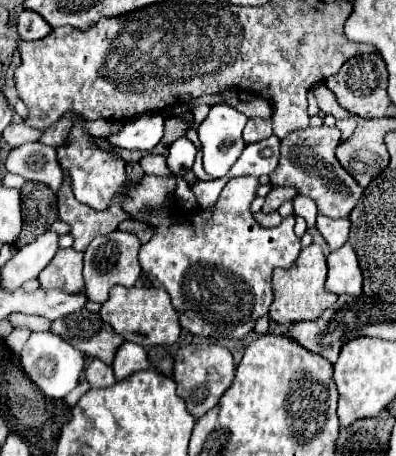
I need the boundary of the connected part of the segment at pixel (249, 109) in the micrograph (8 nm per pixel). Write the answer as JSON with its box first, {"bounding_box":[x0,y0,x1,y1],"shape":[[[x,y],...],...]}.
{"bounding_box":[236,98,272,118],"shape":[[[254,98],[254,100],[250,100],[250,102],[240,102],[238,106],[236,106],[238,110],[242,110],[248,118],[270,118],[272,116],[272,108],[270,108],[270,104],[266,102],[266,100],[262,100],[262,98]]]}

